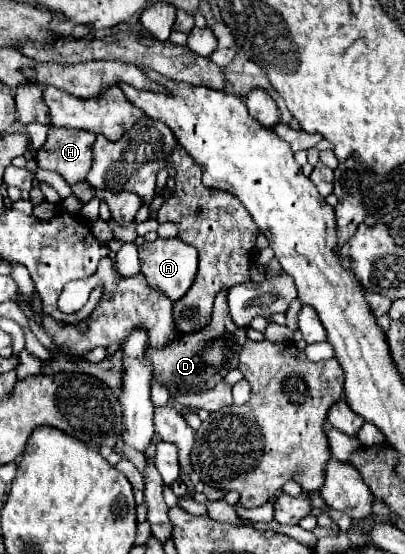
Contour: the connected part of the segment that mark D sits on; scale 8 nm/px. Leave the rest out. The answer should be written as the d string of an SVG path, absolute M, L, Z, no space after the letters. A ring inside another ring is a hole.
M222 290L216 296L212 322L192 334L184 334L180 340L170 342L162 350L148 350L148 360L154 364L152 380L160 382L168 388L170 396L178 394L198 394L204 390L214 388L230 370L238 366L238 354L242 350L242 344L246 342L246 332L236 328L236 324L228 316L228 304L226 304L226 290ZM206 350L206 354L204 354Z

